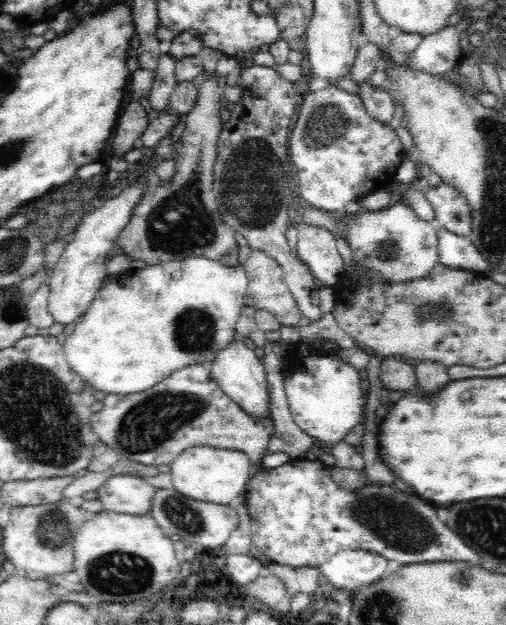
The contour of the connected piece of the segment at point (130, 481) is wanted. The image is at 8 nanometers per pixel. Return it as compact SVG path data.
M112 476L97 490L106 510L118 514L144 516L149 514L155 488L136 476Z

